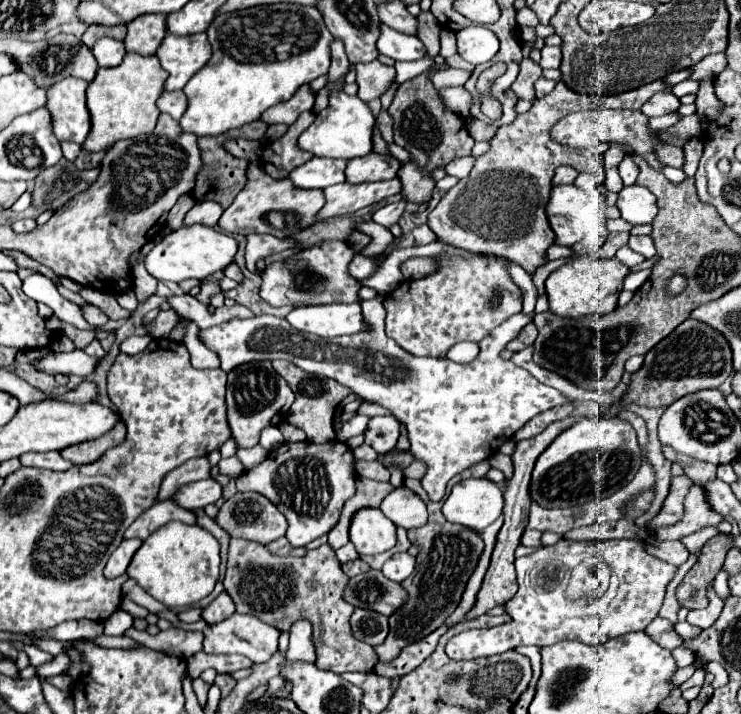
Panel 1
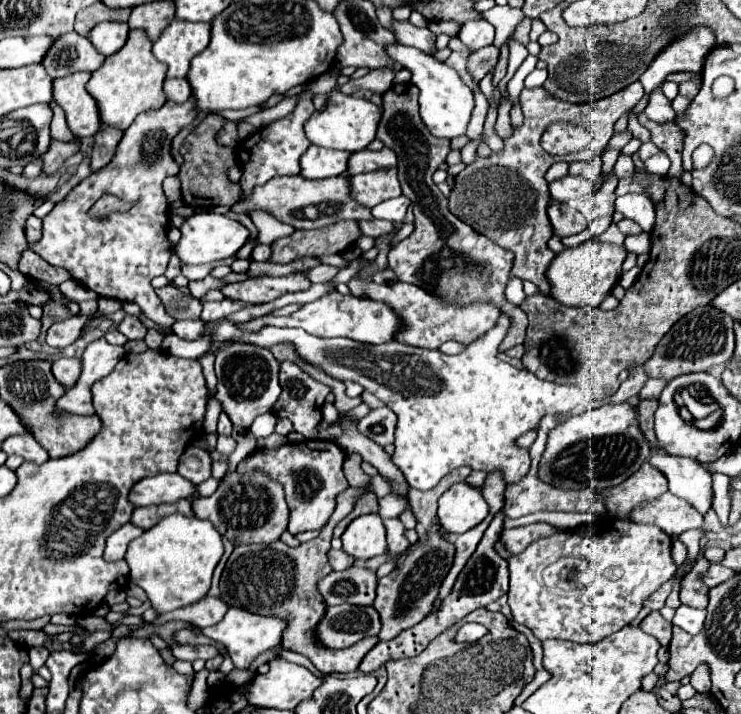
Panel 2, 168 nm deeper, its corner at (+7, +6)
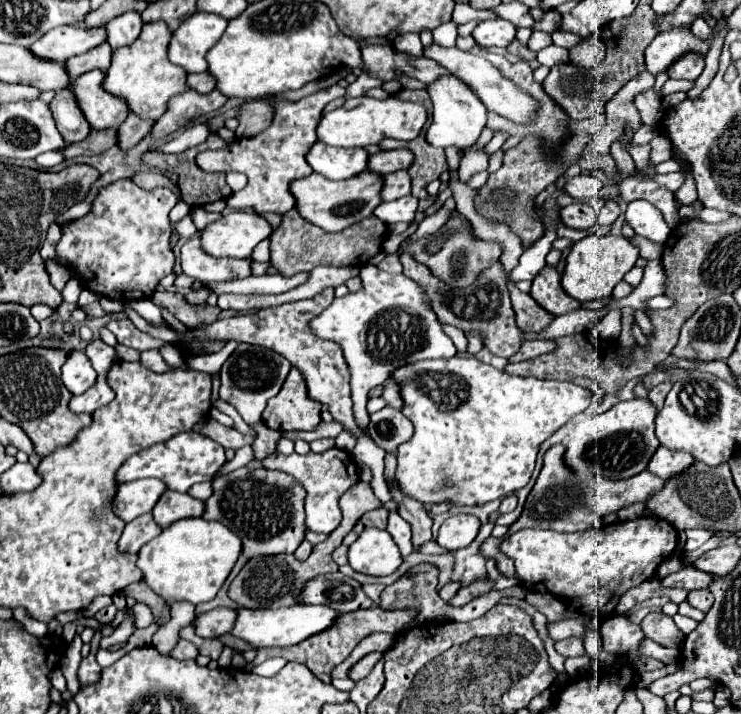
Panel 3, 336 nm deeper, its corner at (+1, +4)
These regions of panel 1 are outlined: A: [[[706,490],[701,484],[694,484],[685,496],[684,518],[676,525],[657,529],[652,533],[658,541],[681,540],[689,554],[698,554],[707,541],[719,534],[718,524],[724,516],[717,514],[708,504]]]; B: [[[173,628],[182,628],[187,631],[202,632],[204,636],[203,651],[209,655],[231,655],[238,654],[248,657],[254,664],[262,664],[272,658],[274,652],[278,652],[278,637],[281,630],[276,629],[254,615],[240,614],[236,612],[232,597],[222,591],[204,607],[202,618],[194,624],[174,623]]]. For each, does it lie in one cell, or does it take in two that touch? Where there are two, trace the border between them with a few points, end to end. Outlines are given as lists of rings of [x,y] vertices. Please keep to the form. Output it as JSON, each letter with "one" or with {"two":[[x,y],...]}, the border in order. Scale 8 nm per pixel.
{"A":{"two":[[716,526],[703,526],[687,534],[681,540]]},"B":{"two":[[235,612],[213,623],[201,619]]}}

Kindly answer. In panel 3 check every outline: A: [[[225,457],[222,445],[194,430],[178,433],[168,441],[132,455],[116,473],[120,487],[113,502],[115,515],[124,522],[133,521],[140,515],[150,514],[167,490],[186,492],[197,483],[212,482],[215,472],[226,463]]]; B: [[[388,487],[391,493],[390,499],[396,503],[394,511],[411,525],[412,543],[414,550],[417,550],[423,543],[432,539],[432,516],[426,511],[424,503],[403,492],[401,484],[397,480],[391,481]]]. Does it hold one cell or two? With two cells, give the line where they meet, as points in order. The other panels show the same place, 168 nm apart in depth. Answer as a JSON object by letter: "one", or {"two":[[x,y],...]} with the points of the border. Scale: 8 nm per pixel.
{"A":{"two":[[120,484],[137,478],[154,477],[161,480],[168,489]]},"B":"one"}

